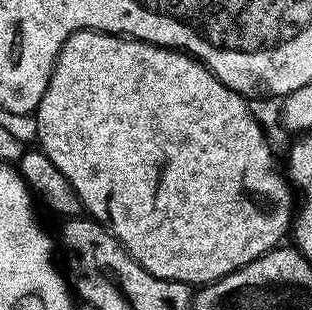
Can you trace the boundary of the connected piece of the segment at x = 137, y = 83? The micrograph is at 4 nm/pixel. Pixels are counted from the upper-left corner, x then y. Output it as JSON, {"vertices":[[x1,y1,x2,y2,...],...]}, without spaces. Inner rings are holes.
{"vertices":[[82,29,61,47,55,61,55,70,49,79,49,87,45,87,45,95,33,114,33,120,35,133,39,136,38,148,51,160,53,167,57,167,57,171,69,179,84,210,100,225,111,230,112,235,138,265,166,281,181,281,187,287,202,287,253,263,253,259,276,248,286,233,288,236,293,225,292,182,285,176,280,162,279,165,275,162,271,145,247,104,249,101,244,94,235,93,225,83,217,80,202,61,174,47,150,45,148,41,137,41,126,35,100,33,97,29]]}

